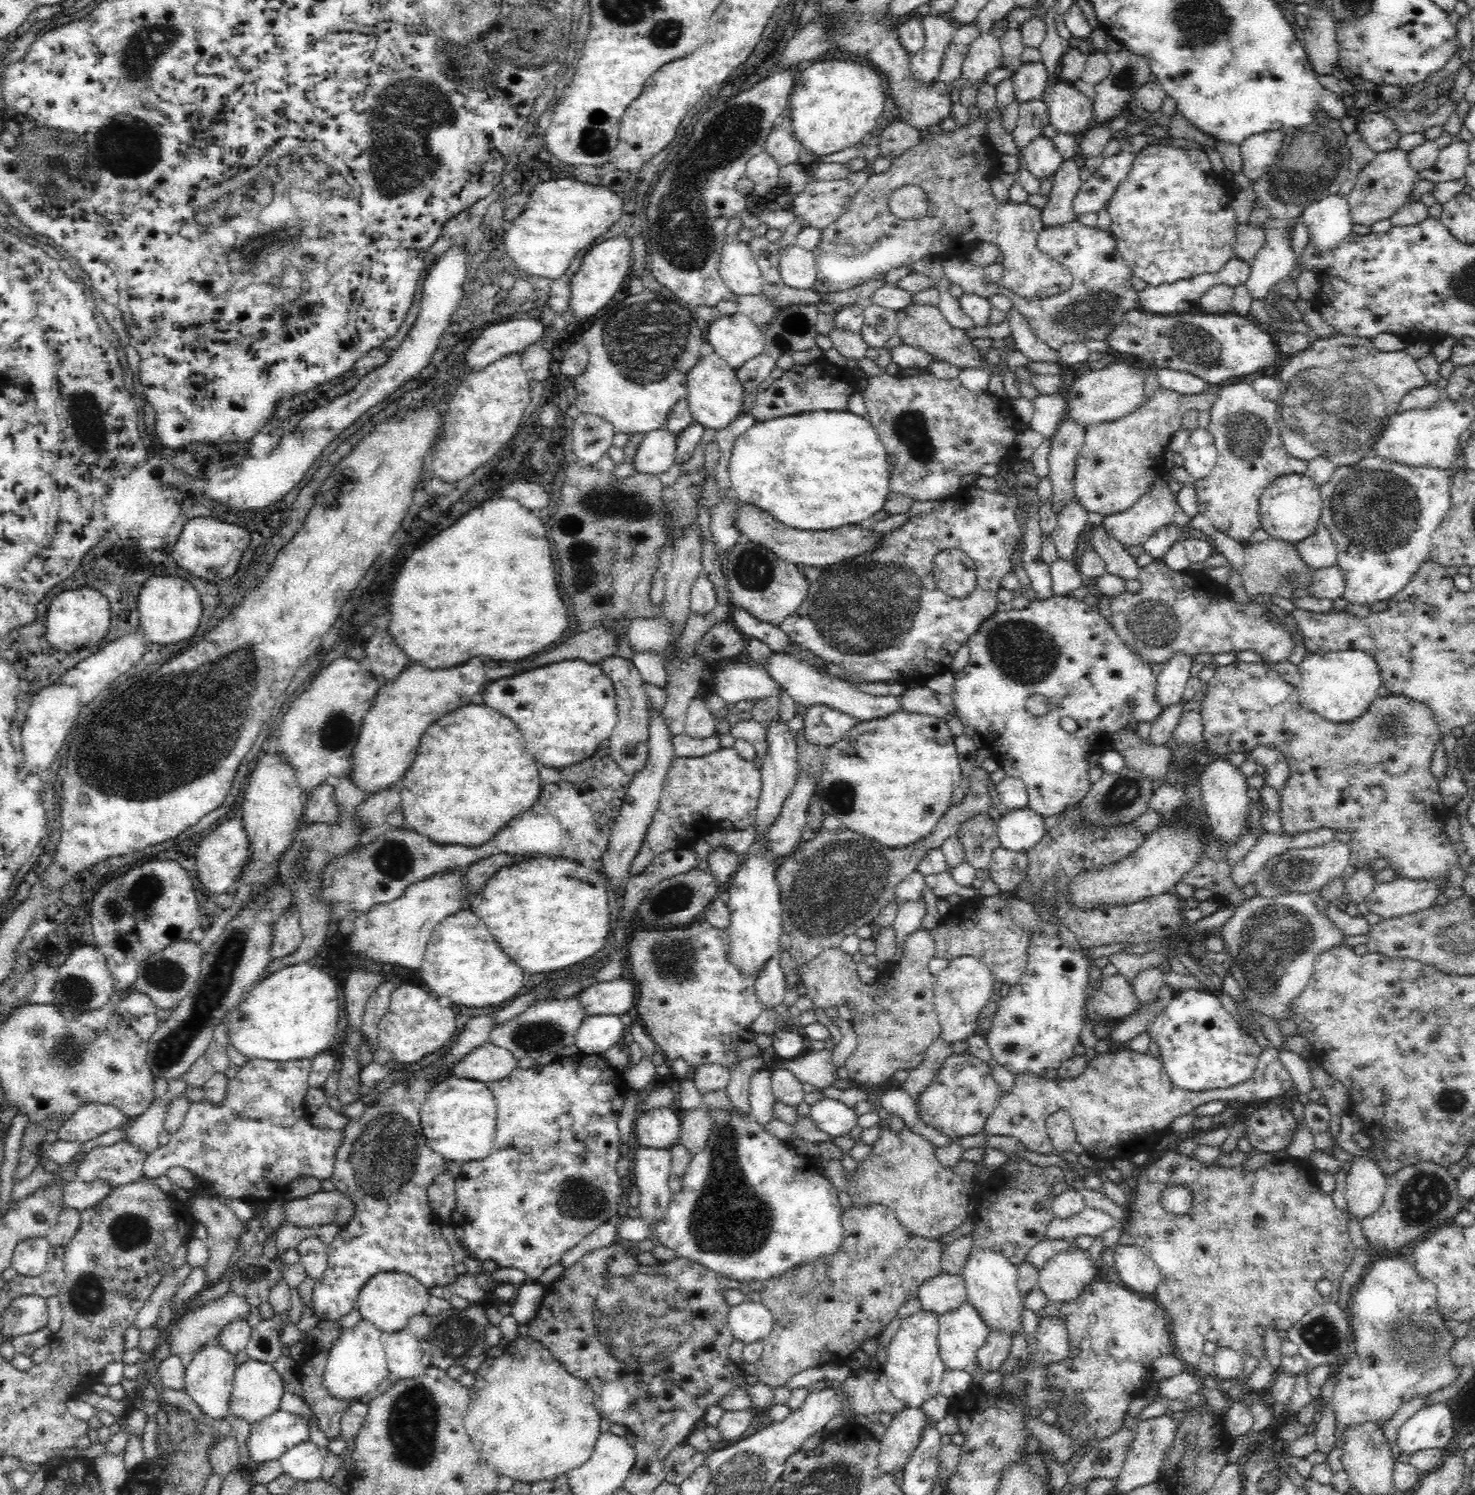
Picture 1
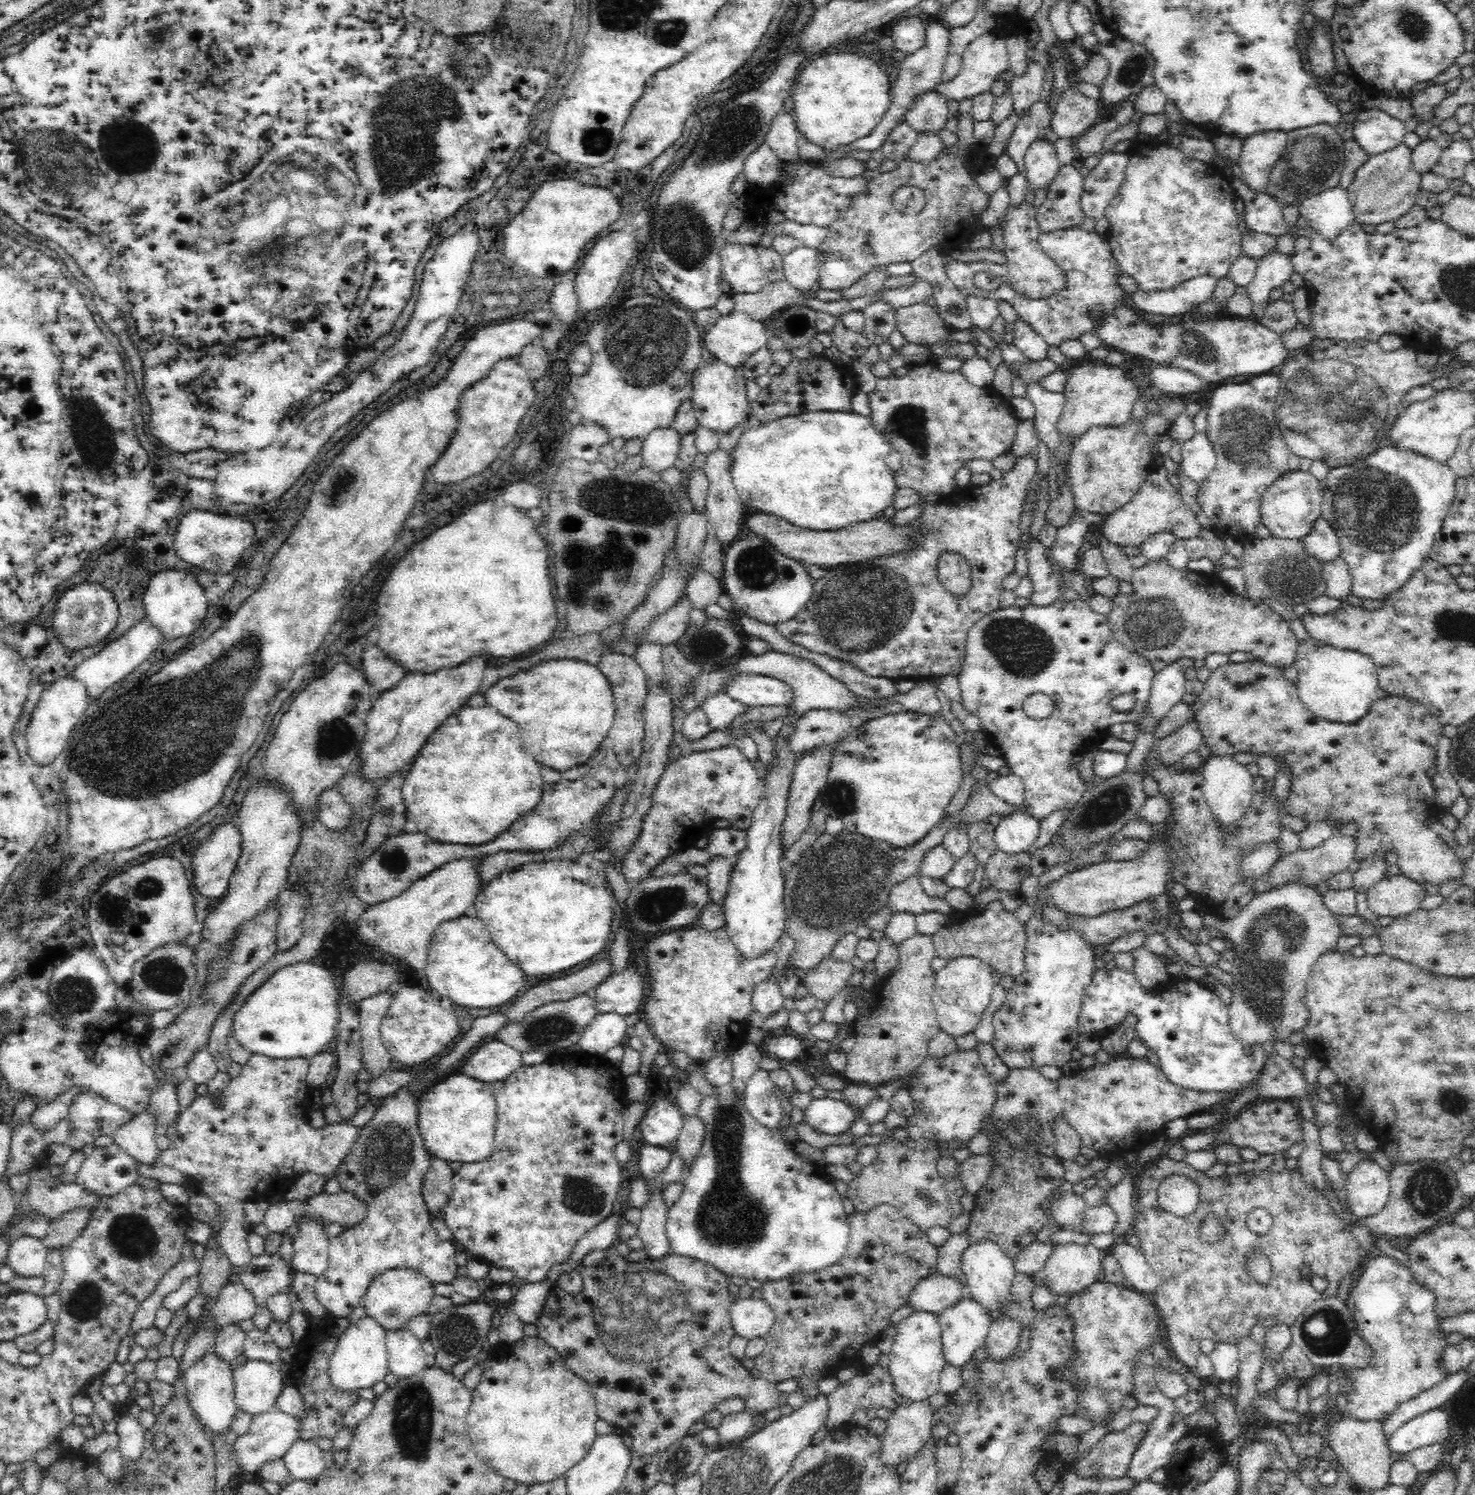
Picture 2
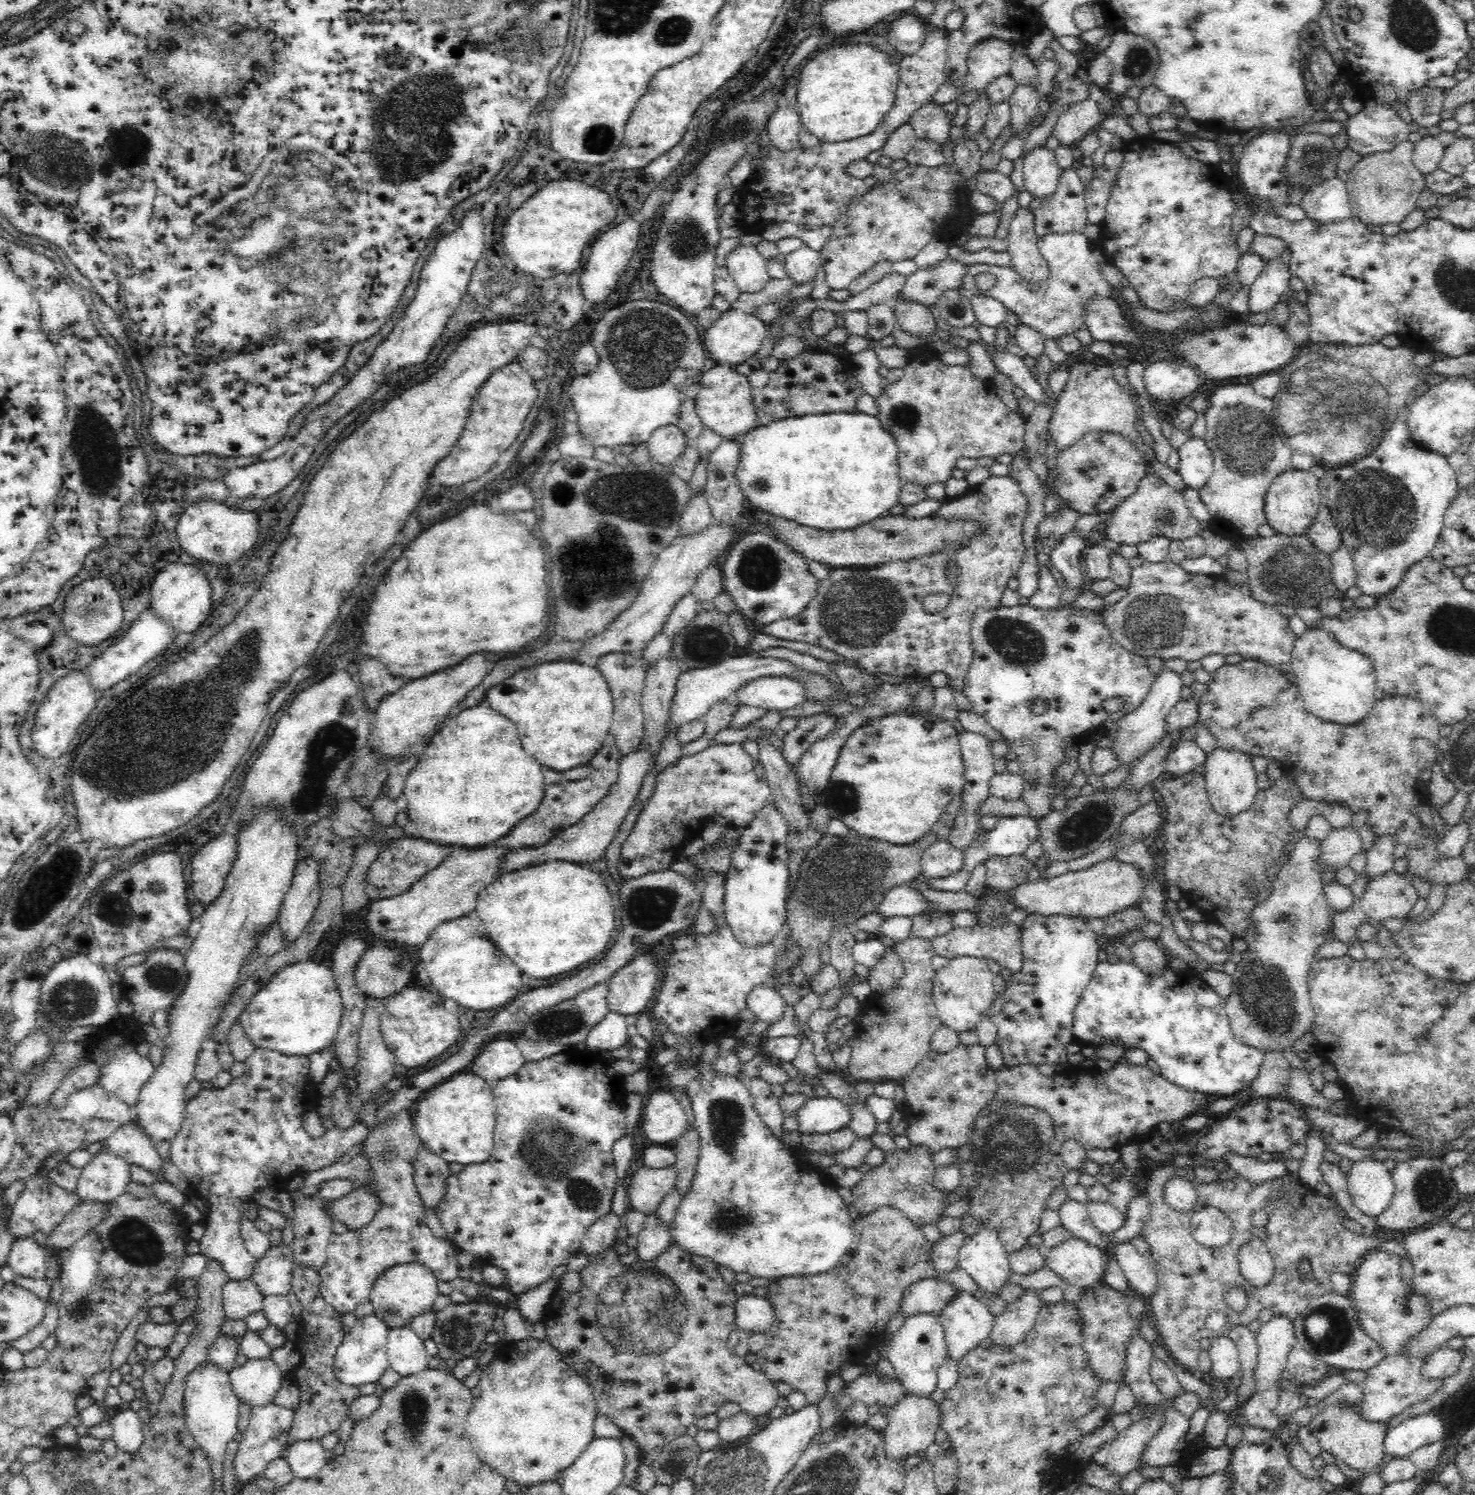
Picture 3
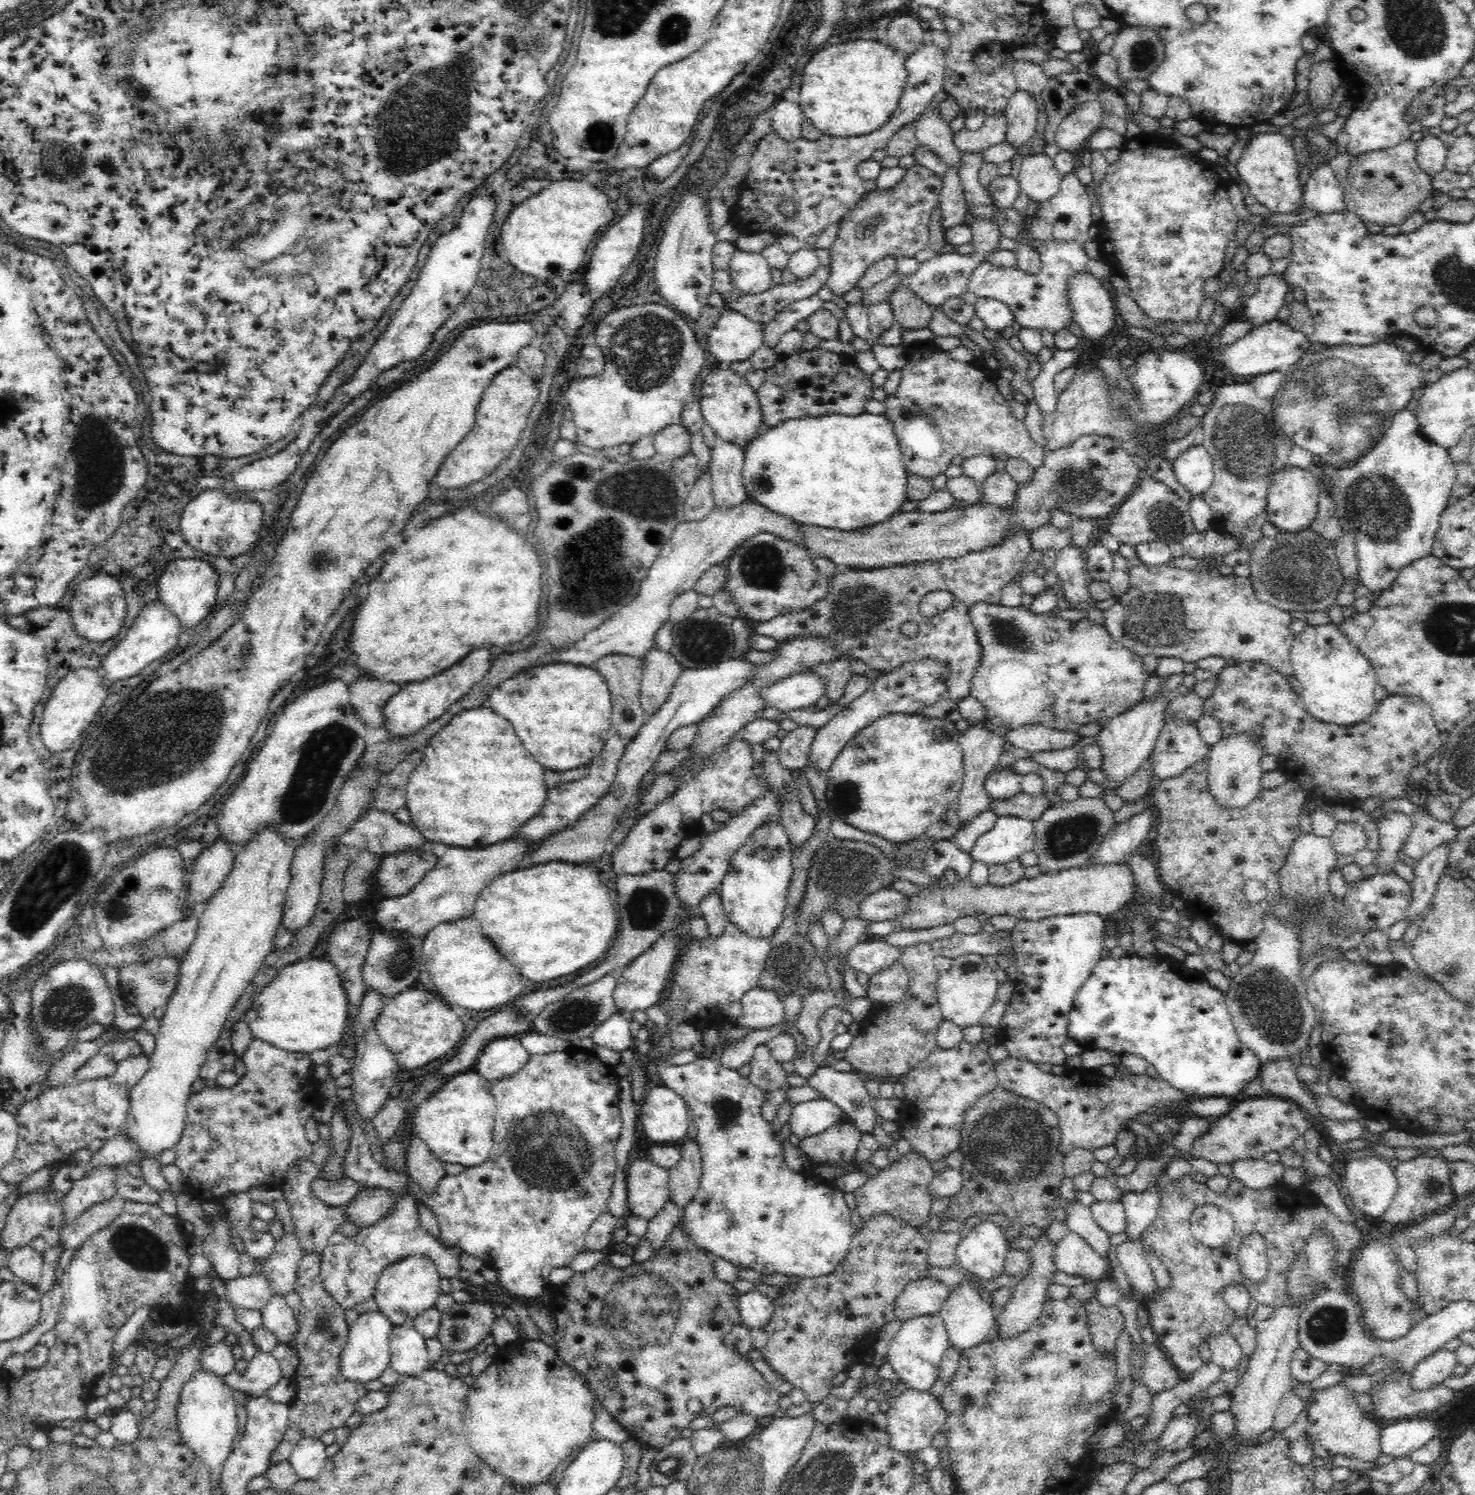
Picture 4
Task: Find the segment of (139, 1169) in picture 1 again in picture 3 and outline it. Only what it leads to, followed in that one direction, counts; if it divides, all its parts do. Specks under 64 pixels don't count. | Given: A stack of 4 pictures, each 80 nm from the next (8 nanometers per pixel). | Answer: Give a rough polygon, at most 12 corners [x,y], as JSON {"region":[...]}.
{"region":[[102,1150],[82,1168],[75,1206],[110,1203],[131,1181],[130,1165]]}

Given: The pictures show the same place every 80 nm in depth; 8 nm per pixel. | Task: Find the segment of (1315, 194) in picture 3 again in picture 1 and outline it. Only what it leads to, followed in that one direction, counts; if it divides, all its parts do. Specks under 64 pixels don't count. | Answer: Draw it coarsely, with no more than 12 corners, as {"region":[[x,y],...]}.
{"region":[[1347,198],[1310,202],[1300,219],[1318,249],[1352,230]]}

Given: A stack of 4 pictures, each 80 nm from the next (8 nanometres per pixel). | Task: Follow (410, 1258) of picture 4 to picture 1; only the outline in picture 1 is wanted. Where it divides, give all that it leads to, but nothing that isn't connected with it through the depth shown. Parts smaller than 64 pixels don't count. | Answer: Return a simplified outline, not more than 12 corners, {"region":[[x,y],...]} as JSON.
{"region":[[404,1271],[378,1273],[358,1294],[362,1319],[393,1333],[425,1314],[429,1288]]}

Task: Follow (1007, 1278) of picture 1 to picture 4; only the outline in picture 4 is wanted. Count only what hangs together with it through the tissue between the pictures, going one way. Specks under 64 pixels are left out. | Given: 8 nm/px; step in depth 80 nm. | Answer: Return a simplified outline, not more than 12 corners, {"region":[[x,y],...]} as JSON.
{"region":[[978,1220],[955,1253],[985,1283],[1002,1276],[1009,1250],[995,1222]]}

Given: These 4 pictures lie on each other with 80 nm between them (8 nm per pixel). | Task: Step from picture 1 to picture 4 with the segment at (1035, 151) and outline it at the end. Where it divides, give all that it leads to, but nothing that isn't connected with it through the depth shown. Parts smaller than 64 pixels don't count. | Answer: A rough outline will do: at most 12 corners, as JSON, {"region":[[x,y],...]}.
{"region":[[1044,151],[1023,159],[1018,179],[1039,206],[1062,182]]}

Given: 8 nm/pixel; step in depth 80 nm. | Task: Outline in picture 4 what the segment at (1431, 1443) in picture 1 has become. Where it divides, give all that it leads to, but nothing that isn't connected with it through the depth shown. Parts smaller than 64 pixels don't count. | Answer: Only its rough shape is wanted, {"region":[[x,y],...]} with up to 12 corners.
{"region":[[1424,1419],[1380,1430],[1381,1454],[1406,1458],[1437,1434]]}

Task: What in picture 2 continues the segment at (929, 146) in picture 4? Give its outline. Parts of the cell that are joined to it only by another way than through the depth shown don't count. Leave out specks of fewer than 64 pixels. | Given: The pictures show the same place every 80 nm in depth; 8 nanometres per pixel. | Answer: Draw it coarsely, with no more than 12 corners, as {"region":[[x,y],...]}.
{"region":[[924,94],[906,113],[919,134],[938,135],[948,122],[947,101]]}

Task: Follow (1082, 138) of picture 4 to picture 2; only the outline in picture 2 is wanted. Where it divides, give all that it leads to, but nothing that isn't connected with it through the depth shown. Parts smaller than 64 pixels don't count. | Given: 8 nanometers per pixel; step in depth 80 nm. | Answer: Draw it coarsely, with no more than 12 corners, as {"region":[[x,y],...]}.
{"region":[[1063,92],[1051,116],[1072,142],[1105,120],[1099,100]]}

